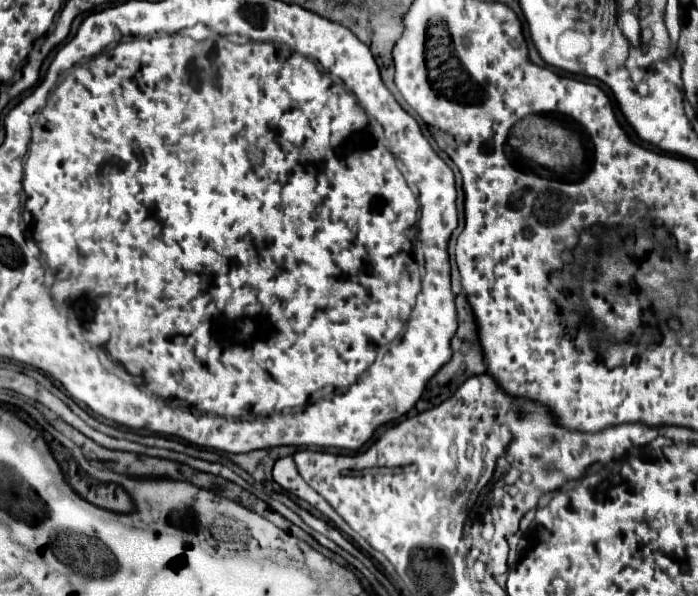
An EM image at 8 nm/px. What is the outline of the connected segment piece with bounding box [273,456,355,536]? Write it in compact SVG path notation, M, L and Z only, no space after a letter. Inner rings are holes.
M279 458L273 466L273 480L289 494L309 502L313 508L317 508L323 516L327 516L341 532L345 532L347 536L355 536L355 532L349 528L349 524L345 524L345 520L299 476L293 458Z

